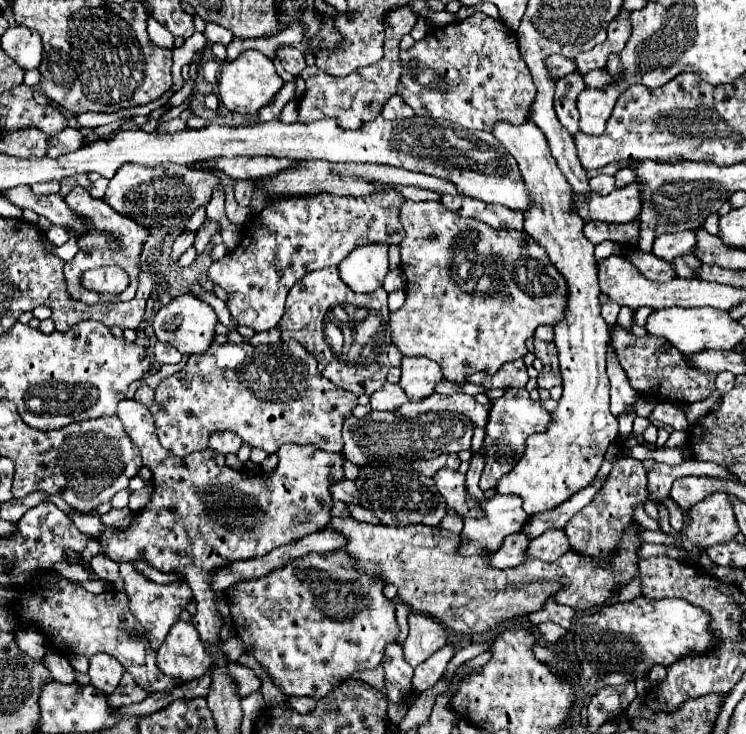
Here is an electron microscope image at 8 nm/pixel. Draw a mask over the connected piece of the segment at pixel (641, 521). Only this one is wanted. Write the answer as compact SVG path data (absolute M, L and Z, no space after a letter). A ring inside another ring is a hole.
M637 504L635 506L634 519L640 525L642 530L661 530L658 522L646 514L643 504Z

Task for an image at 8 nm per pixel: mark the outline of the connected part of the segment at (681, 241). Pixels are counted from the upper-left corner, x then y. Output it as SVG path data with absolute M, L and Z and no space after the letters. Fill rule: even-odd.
M685 229L681 233L665 233L655 239L653 255L665 261L673 261L675 257L683 255L685 251L691 251L695 243L697 243L697 237L695 237L695 231L691 229Z

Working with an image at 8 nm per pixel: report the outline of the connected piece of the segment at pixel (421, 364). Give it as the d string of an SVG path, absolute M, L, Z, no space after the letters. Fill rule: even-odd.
M403 357L401 371L403 375L399 385L413 403L429 397L435 385L443 379L439 365L425 357Z

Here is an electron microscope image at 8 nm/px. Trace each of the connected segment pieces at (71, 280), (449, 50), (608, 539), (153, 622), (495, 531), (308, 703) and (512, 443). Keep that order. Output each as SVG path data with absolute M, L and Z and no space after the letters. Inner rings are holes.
M75 187L67 197L65 197L67 205L71 207L71 211L75 211L77 215L81 215L83 219L89 221L89 225L85 225L83 231L75 231L75 235L81 235L81 233L87 233L87 231L101 231L101 233L107 233L109 237L113 237L117 241L117 247L115 249L91 249L91 251L79 251L71 261L65 263L63 267L63 273L65 273L65 281L67 281L67 293L71 299L75 301L83 301L87 305L97 305L97 303L103 303L103 301L129 301L135 297L137 293L137 285L139 285L139 255L141 255L141 249L143 249L143 243L145 239L151 235L151 231L147 227L141 227L139 223L131 221L129 217L123 217L119 213L115 213L103 199L93 199L83 187ZM105 265L119 265L123 269L127 269L129 277L131 277L131 285L129 289L125 289L125 293L121 295L99 295L99 293L87 293L85 289L79 289L79 275L87 269L93 269L93 267L105 267Z
M481 11L471 17L435 29L411 49L401 51L401 79L397 95L415 111L459 123L465 129L491 131L499 119L515 125L527 121L537 87L523 65L515 33L499 19Z
M611 443L605 457L615 459L613 469L603 485L603 489L595 495L591 505L583 509L583 513L577 513L565 527L565 533L569 537L569 543L575 551L583 551L585 555L593 557L607 557L619 543L619 537L627 529L627 525L633 523L633 503L645 503L649 494L647 490L647 472L643 469L641 461L631 457L617 457L619 445Z
M121 563L121 577L125 581L125 593L129 597L129 609L131 609L133 617L143 625L151 649L157 651L161 647L161 643L165 641L171 625L179 621L179 613L191 601L191 587L185 581L177 581L171 585L157 585L157 583L145 579L143 575L139 575L131 563Z
M495 495L491 501L483 501L481 509L485 517L481 519L465 519L463 527L463 543L461 551L463 557L471 553L491 551L495 553L507 535L519 533L531 515L527 515L521 507L521 499L515 495Z
M289 697L289 705L299 713L311 713L315 709L315 699L311 699L311 697Z
M505 389L505 395L501 399L493 401L491 417L485 427L487 437L485 437L485 443L481 449L483 449L483 453L487 453L487 465L483 469L479 487L483 491L495 489L499 479L517 465L519 457L523 455L527 437L533 433L543 433L543 429L547 429L549 421L551 421L549 413L541 407L539 401L533 401L525 389Z

